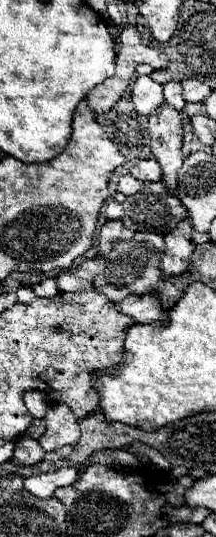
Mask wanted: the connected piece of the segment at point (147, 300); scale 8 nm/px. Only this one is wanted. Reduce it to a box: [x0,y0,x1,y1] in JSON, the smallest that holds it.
[114,292,166,324]

